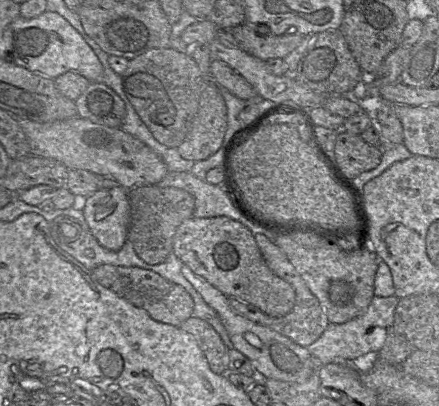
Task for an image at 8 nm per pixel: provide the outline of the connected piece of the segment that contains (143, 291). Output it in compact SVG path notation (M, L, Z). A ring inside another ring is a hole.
M104 264L94 268L91 272L100 285L113 291L135 307L145 310L157 322L180 327L184 321L192 317L194 301L188 292L153 271L138 267Z

